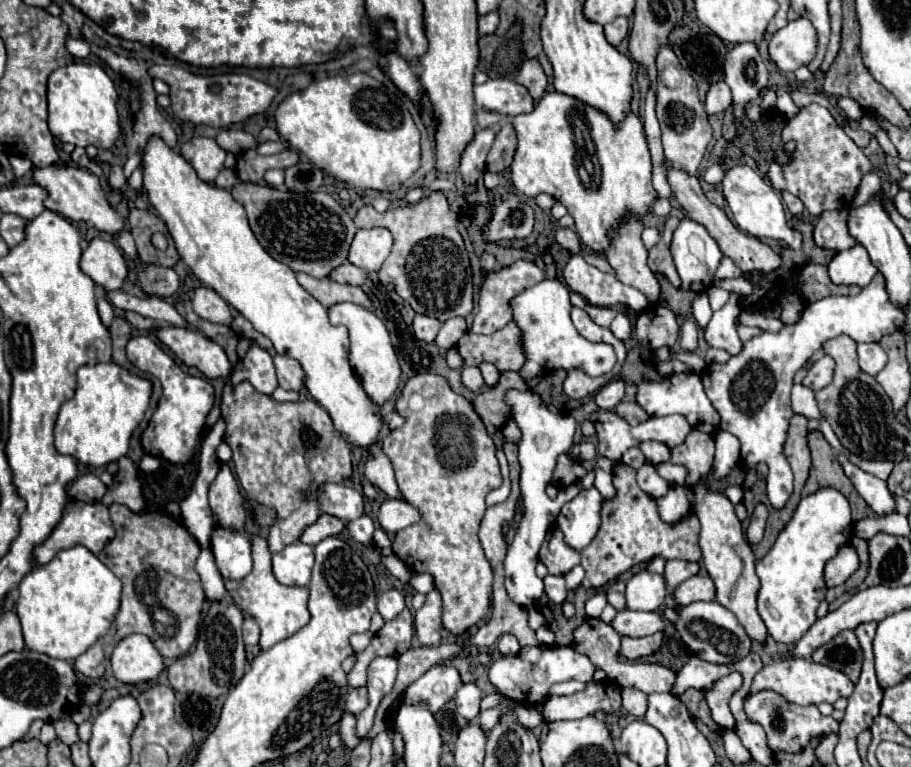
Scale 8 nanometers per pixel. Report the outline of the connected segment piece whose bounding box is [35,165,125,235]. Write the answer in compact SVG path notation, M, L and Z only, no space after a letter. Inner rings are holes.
M51 165L45 169L35 169L35 183L49 191L49 197L45 199L45 207L49 211L55 211L71 221L91 223L97 231L103 231L109 235L117 235L121 229L125 229L125 217L109 203L107 191L103 189L97 175L73 165L67 165L67 167Z

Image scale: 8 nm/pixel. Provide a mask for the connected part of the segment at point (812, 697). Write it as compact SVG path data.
M789 657L781 659L773 665L765 665L755 677L749 695L757 691L771 689L779 695L783 695L789 703L797 705L817 705L817 703L835 703L839 697L849 697L853 693L853 683L849 677L845 677L841 671L835 671L825 665L817 665L811 659L799 659L799 657Z

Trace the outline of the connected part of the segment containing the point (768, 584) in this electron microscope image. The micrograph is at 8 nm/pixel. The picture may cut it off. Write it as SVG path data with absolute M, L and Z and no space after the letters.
M823 487L817 493L801 499L793 519L779 533L771 551L757 561L757 575L761 579L757 607L769 635L777 643L795 645L817 621L817 607L827 591L823 569L827 561L851 541L851 525L851 509L845 495L833 487Z

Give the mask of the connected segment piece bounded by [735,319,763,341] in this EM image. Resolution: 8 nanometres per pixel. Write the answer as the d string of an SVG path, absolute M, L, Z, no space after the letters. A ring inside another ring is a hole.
M737 319L735 320L735 324L737 333L739 333L739 339L741 339L741 341L749 341L751 337L757 337L757 335L761 335L761 333L763 333L763 329L757 329L757 327L739 325L739 323L737 323Z

